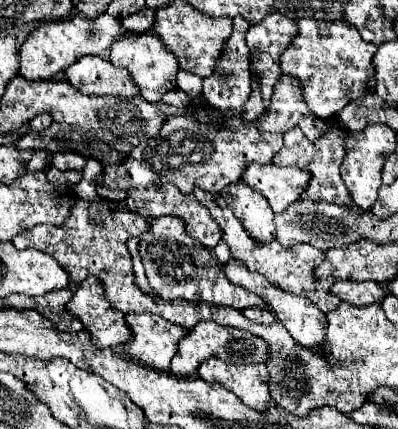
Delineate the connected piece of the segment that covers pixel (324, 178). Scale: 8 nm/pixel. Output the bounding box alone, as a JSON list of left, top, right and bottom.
[275,124,351,204]

